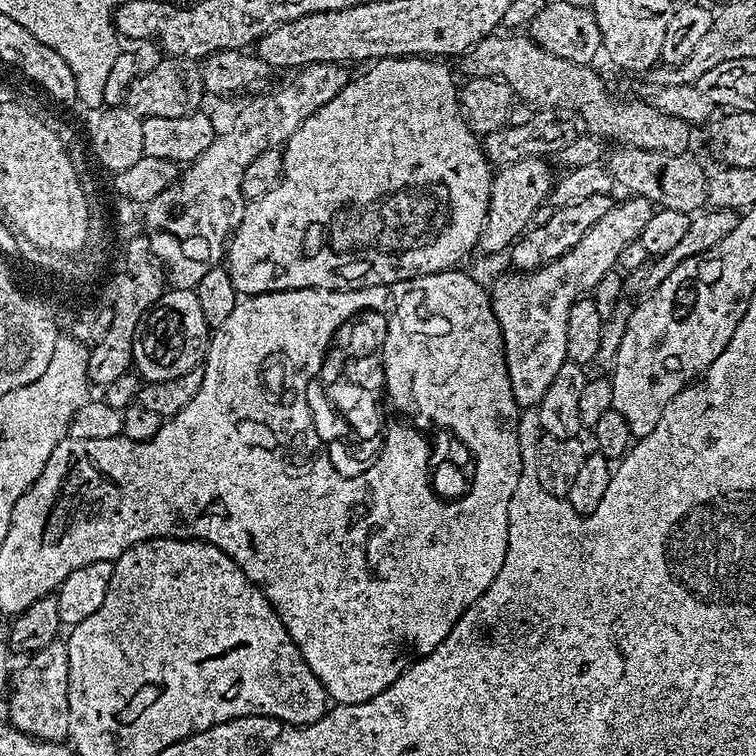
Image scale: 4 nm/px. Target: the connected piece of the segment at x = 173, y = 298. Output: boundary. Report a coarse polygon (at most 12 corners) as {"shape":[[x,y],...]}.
{"shape":[[191,287],[164,290],[133,338],[135,375],[195,367],[210,332]]}

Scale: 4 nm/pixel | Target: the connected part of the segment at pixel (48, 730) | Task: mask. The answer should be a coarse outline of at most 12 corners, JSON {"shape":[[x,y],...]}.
{"shape":[[68,646],[41,647],[10,684],[13,728],[64,742],[74,732]]}

